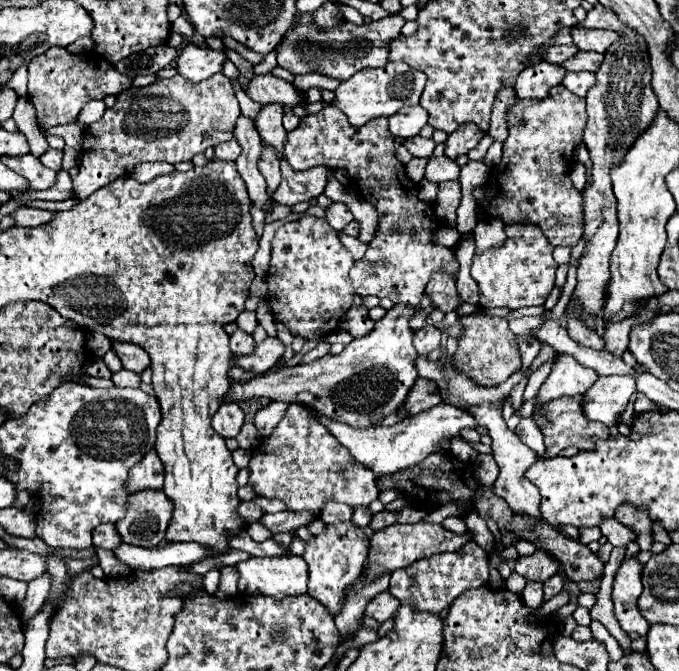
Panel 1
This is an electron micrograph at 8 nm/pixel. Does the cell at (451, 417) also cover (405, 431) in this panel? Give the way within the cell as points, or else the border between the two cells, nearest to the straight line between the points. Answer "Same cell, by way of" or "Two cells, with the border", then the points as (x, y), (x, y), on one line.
Same cell, by way of (429, 428)

